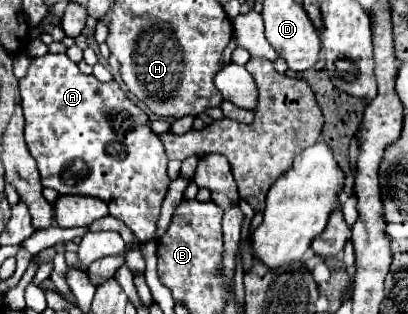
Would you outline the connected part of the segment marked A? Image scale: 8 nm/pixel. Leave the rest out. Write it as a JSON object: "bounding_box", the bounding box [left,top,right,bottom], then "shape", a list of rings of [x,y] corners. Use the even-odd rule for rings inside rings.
{"bounding_box":[20,54,170,240],"shape":[[[46,54],[32,58],[26,76],[20,78],[20,104],[26,118],[24,138],[36,160],[42,186],[54,188],[62,196],[82,194],[102,198],[110,206],[110,214],[120,218],[138,240],[152,240],[162,200],[170,186],[166,174],[168,158],[160,138],[150,130],[148,116],[124,96],[120,84],[116,80],[100,82],[94,76],[82,74],[78,64],[66,54]]]}

